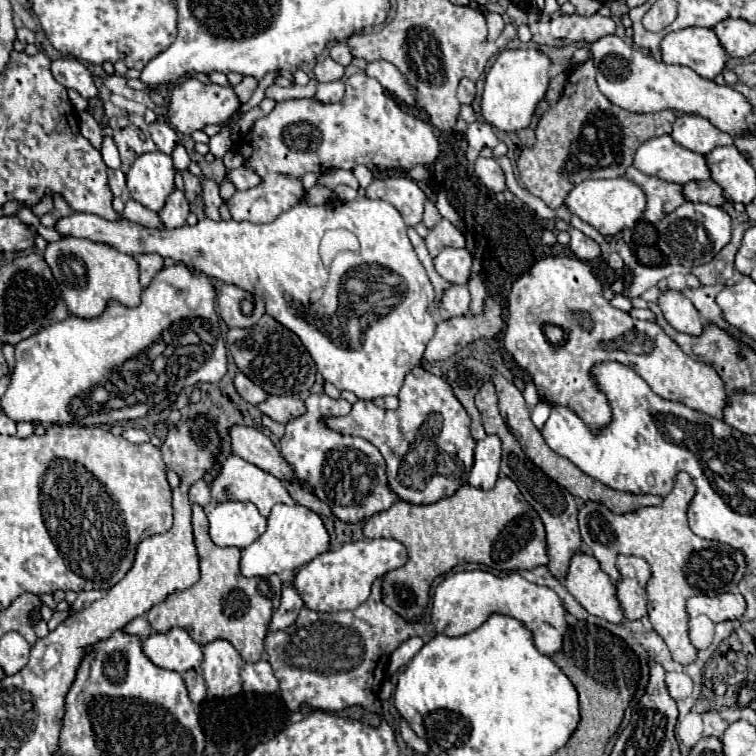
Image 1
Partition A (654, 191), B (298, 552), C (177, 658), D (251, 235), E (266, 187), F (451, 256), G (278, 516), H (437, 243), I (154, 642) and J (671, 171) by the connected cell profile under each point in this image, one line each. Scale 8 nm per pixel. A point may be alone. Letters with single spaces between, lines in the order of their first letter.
A
B G
C I
D
E
F
H
J

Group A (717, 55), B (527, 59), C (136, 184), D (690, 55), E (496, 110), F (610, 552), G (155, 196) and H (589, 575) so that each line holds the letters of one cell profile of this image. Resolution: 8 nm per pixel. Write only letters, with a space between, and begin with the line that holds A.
A D
B E
C G
F
H

